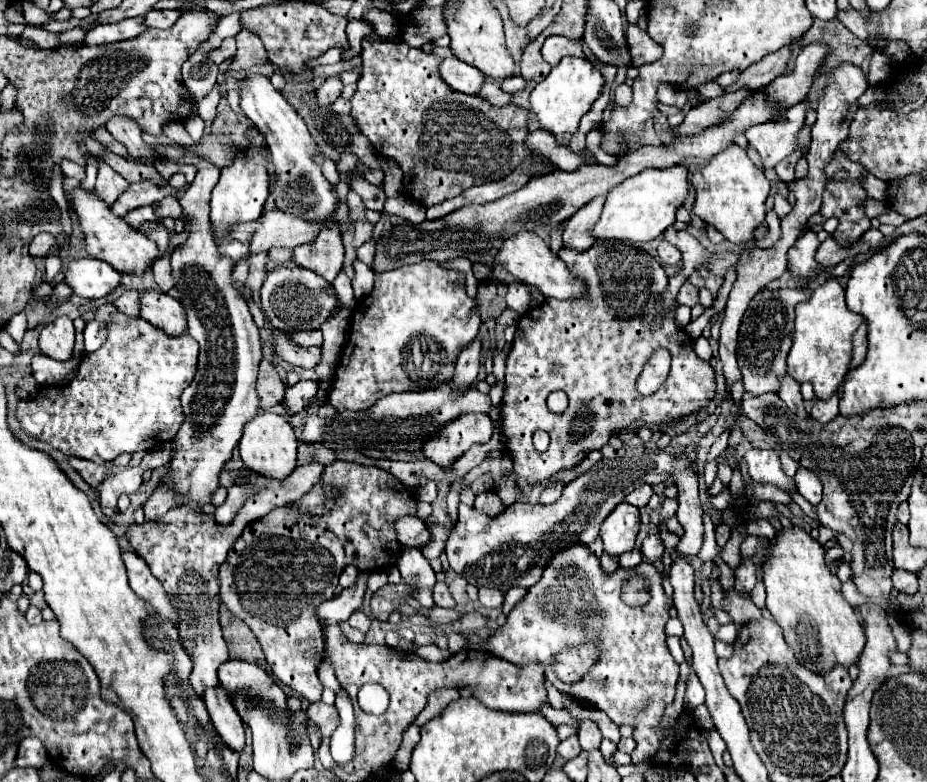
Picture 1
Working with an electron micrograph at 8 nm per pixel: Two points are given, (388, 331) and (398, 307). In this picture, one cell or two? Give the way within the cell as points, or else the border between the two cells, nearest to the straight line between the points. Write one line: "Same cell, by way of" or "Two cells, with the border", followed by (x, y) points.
Same cell, by way of (390, 318)

